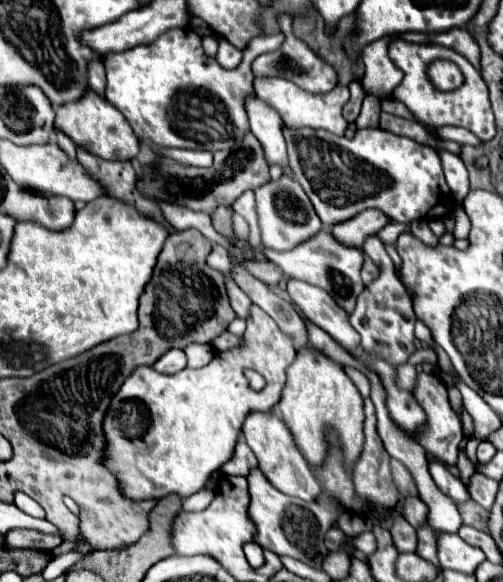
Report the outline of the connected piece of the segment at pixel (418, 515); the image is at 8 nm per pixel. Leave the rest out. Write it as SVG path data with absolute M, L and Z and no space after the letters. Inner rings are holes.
M407 499L403 515L413 527L417 527L417 525L421 525L421 521L425 521L425 513L427 511L429 509L427 509L427 505L421 499Z

